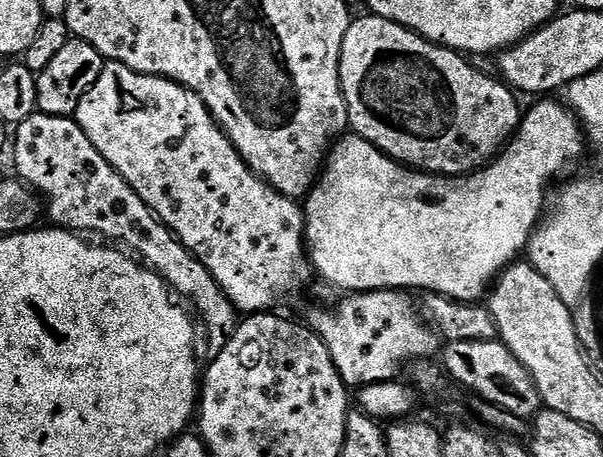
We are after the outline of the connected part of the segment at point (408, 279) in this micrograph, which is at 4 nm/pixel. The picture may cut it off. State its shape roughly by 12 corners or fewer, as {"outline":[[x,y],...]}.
{"outline":[[539,98],[466,176],[331,146],[302,205],[339,294],[482,301],[583,152]]}

